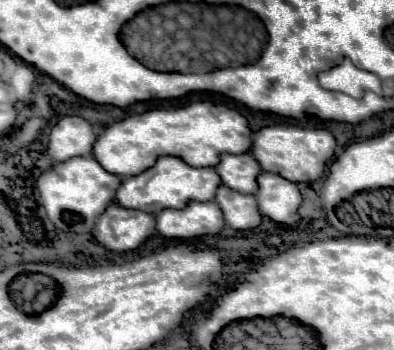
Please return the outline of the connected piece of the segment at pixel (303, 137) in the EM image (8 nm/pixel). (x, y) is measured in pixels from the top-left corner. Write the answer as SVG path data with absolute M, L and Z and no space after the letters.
M266 126L254 132L254 144L250 152L266 172L280 174L290 182L314 182L326 174L326 168L336 152L336 138L324 128Z

